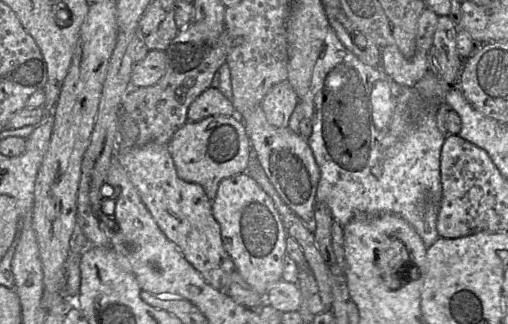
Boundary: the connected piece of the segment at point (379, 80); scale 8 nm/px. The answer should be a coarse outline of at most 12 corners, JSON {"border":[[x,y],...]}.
{"border":[[329,28],[289,124],[311,122],[316,201],[344,227],[442,202],[441,102]]}

